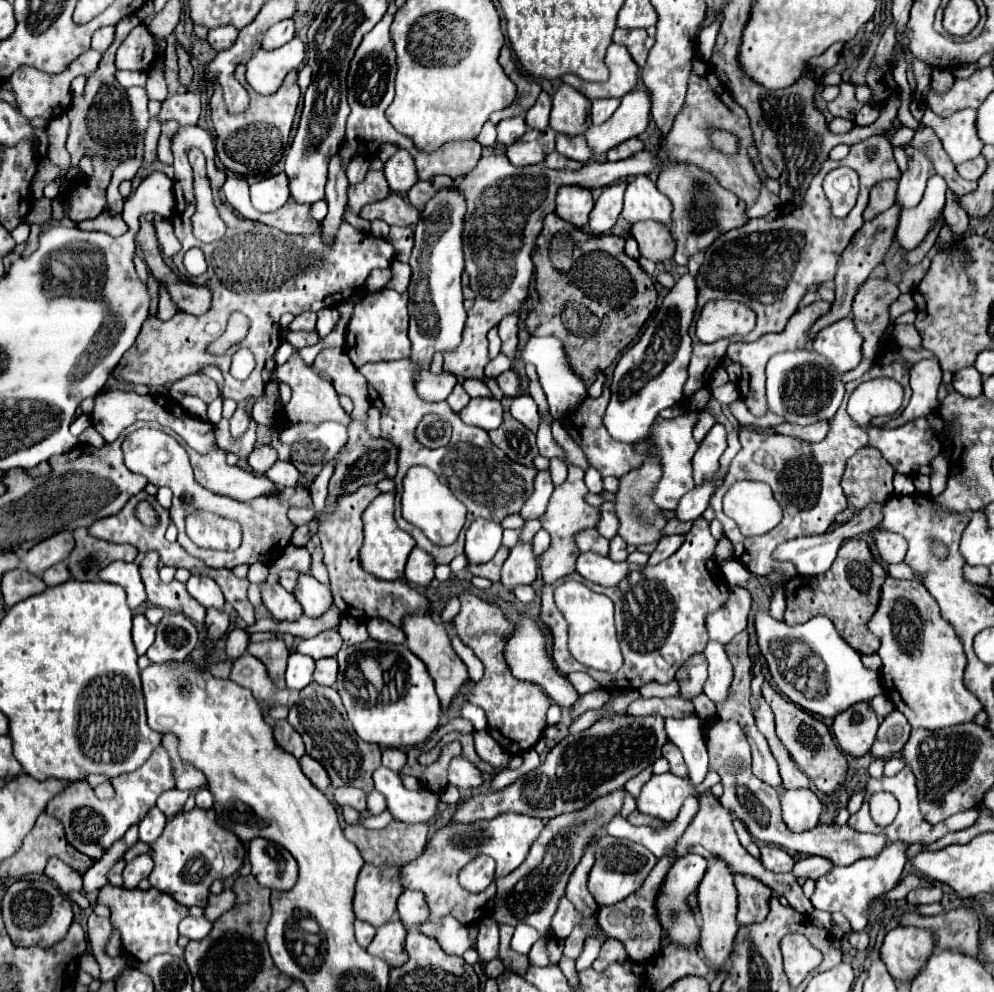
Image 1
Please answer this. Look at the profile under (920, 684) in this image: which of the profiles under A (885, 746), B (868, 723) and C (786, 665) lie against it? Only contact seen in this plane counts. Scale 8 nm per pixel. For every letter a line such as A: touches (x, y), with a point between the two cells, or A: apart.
A: touches (905, 716)
B: apart
C: touches (881, 681)

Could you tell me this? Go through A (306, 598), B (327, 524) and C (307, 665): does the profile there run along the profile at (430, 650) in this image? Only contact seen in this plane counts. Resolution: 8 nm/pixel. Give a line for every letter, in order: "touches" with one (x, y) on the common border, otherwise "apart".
A: apart
B: touches (415, 613)
C: apart

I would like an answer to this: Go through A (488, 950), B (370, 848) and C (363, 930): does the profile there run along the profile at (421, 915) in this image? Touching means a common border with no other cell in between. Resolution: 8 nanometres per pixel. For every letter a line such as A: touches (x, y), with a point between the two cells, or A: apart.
A: apart
B: apart
C: apart

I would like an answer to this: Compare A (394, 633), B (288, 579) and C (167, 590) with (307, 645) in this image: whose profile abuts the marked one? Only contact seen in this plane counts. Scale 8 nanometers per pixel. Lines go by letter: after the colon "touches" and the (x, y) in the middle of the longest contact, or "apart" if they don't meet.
A: apart
B: apart
C: apart

